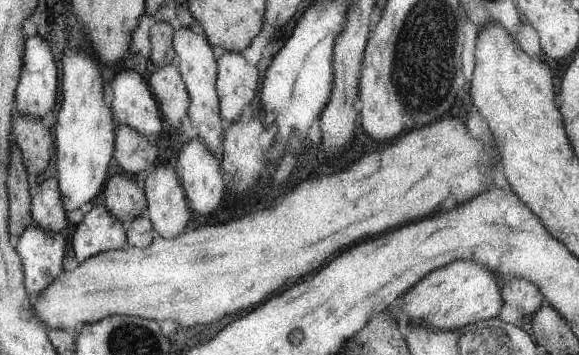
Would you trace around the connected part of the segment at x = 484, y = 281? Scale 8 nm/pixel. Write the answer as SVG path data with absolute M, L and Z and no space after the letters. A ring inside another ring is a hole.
M452 261L452 265L446 265L444 269L438 269L436 273L430 273L404 295L404 301L398 307L386 313L391 314L398 322L401 313L408 319L409 325L427 326L428 329L440 329L440 331L456 331L476 324L480 320L498 318L502 309L500 287L496 281L496 275L488 269L487 265L480 265L475 261Z

